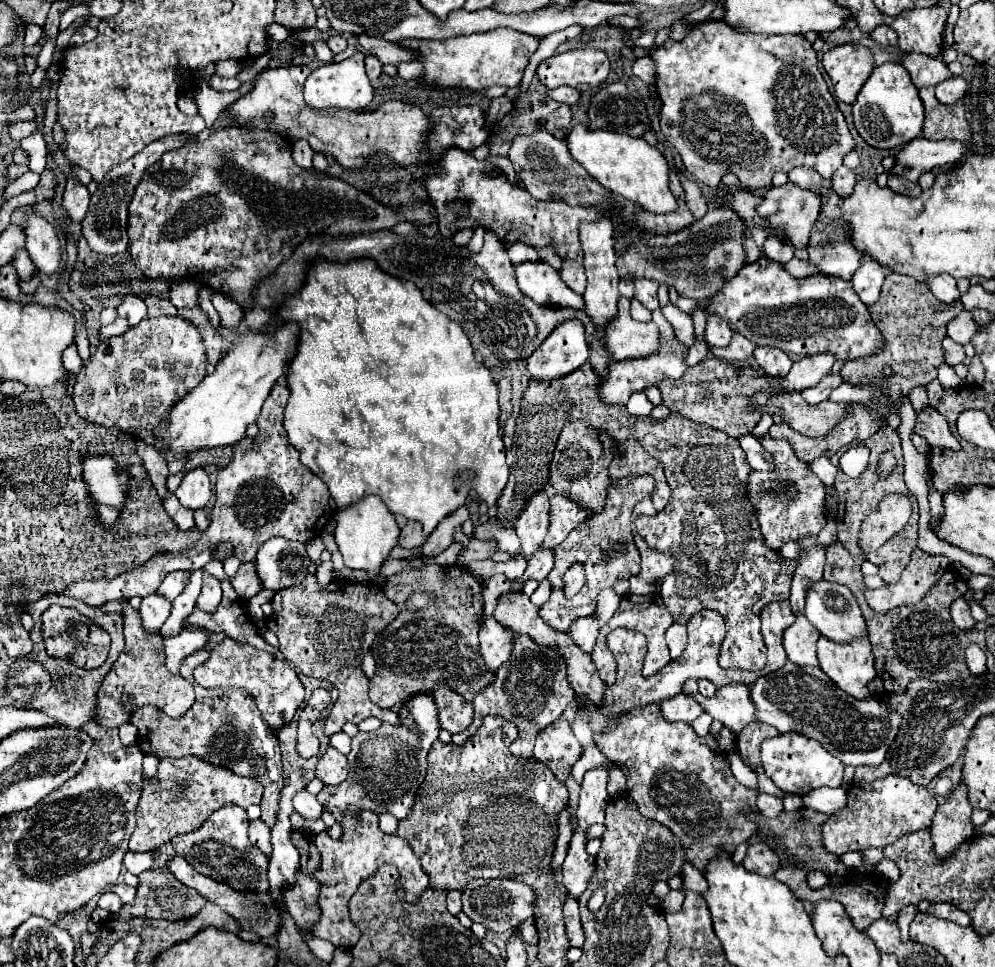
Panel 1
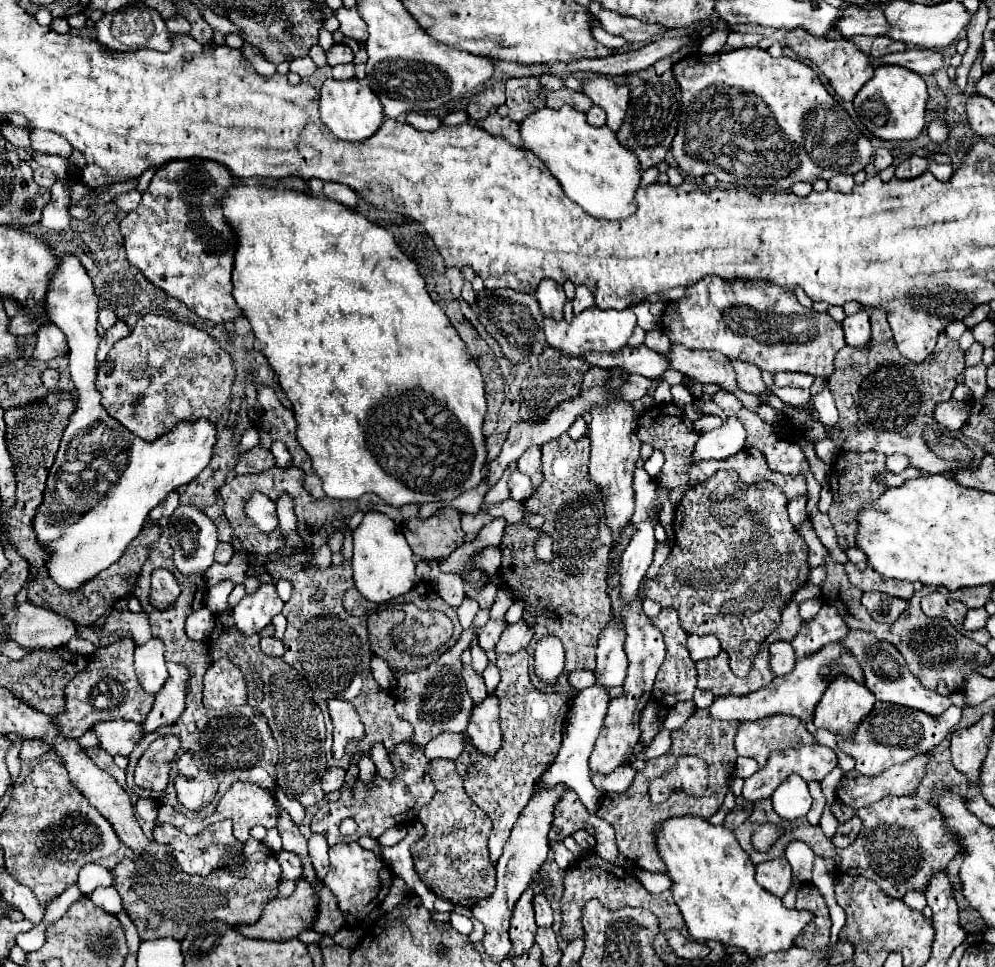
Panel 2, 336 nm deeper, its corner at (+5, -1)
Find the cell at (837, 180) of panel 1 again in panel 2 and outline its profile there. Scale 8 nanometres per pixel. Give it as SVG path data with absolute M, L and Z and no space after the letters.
M837 175L837 177L829 179L829 189L831 189L831 191L849 193L849 189L853 189L853 185L855 185L853 175Z

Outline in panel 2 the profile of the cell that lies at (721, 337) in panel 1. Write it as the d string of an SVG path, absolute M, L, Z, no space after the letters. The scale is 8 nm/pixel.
M733 361L733 369L737 369L737 381L745 393L765 393L765 383L761 379L761 369L757 369L753 363L743 363L743 361Z

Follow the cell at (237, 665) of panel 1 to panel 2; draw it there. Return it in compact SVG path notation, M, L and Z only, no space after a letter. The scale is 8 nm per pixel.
M225 657L215 661L203 679L203 705L207 709L225 709L227 705L245 705L247 687L241 671Z

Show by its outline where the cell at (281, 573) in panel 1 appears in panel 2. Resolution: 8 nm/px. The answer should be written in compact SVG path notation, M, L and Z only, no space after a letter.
M261 585L257 593L245 595L237 607L233 607L231 615L235 621L235 629L245 637L259 633L271 619L281 613L283 601L279 599L275 585Z

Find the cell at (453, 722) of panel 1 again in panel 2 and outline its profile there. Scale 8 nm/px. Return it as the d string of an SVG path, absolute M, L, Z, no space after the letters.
M475 627L465 629L459 641L449 651L441 653L439 659L435 659L427 669L397 675L397 687L391 691L391 695L395 697L395 711L403 721L409 721L413 725L413 743L417 747L425 747L433 737L437 737L443 731L467 731L473 703L461 675L461 653L469 649L473 635Z

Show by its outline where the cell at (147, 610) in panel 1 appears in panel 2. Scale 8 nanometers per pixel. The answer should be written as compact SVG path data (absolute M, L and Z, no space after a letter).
M155 637L135 649L135 675L145 693L157 695L165 685L169 673L163 657L163 645Z

